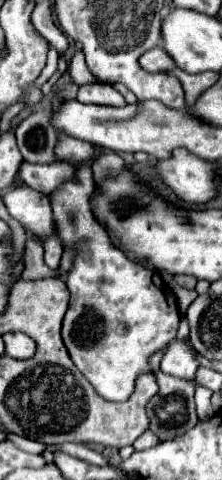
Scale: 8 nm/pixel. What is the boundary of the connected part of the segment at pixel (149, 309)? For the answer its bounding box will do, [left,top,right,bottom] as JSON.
[50,166,180,402]

